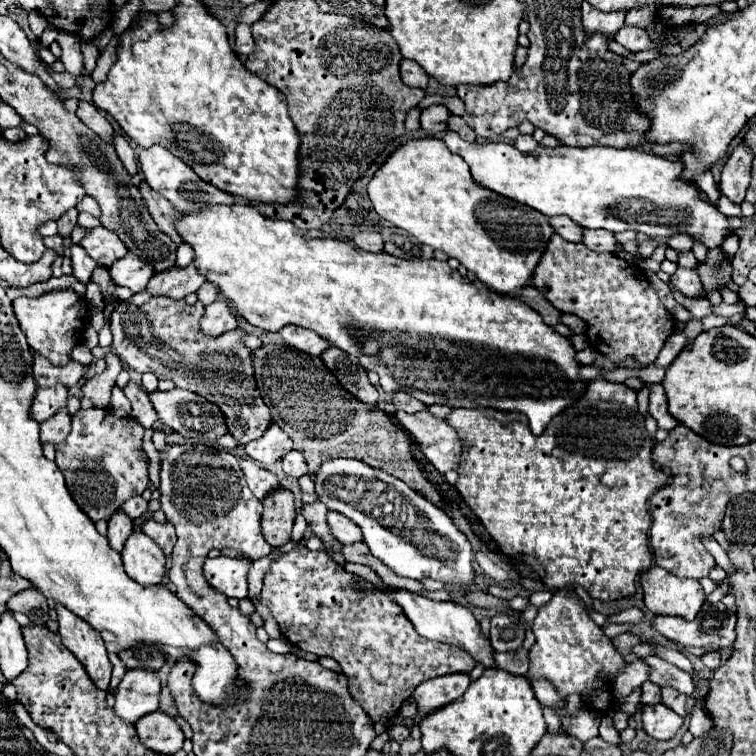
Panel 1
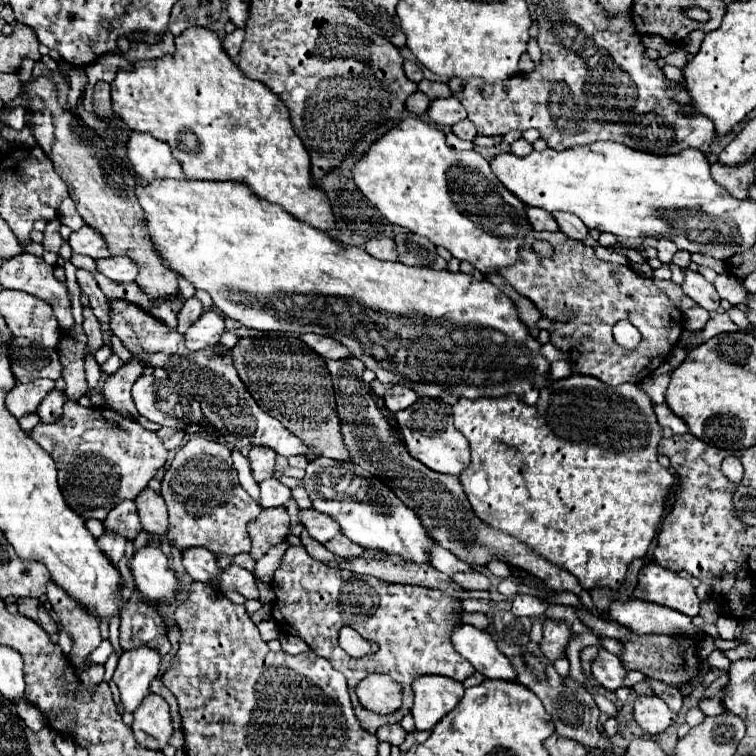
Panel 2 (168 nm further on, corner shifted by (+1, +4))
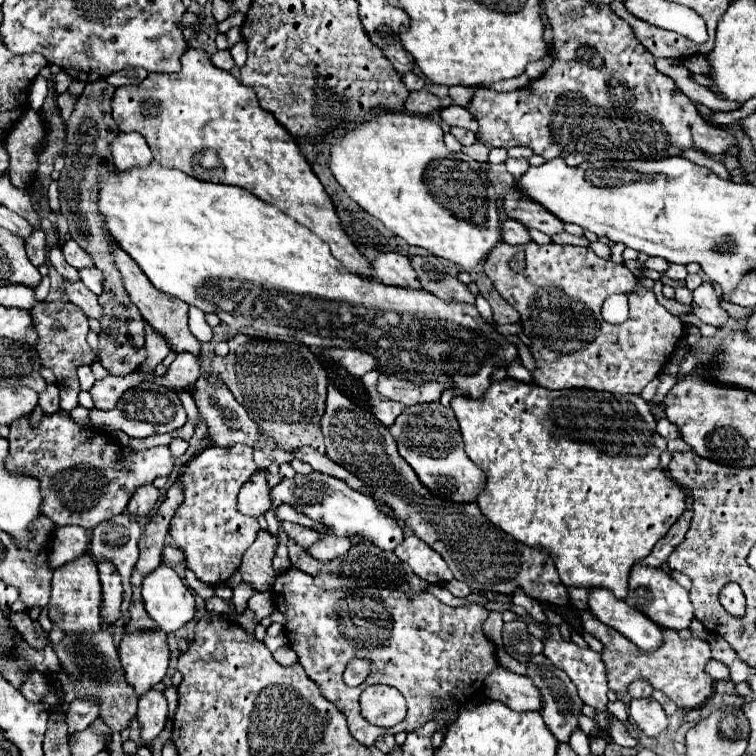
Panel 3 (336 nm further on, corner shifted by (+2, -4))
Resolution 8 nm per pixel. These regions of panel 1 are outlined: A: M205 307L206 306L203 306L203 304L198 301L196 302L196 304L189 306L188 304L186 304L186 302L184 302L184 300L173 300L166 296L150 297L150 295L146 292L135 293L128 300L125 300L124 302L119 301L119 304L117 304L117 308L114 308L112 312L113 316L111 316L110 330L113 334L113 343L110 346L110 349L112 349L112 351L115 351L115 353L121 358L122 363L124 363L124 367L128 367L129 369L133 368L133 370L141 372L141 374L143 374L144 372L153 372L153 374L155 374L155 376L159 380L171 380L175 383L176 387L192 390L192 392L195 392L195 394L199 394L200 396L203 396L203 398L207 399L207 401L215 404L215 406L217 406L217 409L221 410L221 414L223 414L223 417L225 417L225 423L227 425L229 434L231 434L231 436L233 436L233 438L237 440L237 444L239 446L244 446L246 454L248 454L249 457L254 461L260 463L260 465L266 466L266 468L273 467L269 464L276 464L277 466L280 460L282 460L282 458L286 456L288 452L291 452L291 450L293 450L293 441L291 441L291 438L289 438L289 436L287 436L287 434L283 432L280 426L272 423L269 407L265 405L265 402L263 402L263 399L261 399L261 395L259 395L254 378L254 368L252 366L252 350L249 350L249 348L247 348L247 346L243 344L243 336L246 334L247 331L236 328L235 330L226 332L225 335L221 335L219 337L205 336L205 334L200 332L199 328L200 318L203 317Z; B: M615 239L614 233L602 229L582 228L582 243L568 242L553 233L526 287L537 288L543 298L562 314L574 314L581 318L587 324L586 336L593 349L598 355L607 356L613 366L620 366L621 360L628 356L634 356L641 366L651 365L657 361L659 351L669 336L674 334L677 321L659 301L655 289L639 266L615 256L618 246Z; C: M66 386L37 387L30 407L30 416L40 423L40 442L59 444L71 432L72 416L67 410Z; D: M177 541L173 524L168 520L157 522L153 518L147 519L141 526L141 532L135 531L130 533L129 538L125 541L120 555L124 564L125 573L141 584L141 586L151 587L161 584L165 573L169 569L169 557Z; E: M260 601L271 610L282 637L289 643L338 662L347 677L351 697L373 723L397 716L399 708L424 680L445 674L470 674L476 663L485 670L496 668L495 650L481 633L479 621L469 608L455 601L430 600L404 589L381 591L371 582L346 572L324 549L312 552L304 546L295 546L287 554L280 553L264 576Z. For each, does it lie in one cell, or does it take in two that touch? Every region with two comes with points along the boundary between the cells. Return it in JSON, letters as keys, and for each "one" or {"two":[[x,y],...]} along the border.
{"A":{"two":[[272,423],[262,435],[250,441],[244,447]]},"B":{"two":[[582,243],[594,251],[614,253]]},"C":{"two":[[66,407],[61,408],[40,423]]},"D":{"two":[[141,531],[148,535],[168,558]]},"E":{"two":[[385,592],[400,606],[420,635],[462,647],[475,663]]}}

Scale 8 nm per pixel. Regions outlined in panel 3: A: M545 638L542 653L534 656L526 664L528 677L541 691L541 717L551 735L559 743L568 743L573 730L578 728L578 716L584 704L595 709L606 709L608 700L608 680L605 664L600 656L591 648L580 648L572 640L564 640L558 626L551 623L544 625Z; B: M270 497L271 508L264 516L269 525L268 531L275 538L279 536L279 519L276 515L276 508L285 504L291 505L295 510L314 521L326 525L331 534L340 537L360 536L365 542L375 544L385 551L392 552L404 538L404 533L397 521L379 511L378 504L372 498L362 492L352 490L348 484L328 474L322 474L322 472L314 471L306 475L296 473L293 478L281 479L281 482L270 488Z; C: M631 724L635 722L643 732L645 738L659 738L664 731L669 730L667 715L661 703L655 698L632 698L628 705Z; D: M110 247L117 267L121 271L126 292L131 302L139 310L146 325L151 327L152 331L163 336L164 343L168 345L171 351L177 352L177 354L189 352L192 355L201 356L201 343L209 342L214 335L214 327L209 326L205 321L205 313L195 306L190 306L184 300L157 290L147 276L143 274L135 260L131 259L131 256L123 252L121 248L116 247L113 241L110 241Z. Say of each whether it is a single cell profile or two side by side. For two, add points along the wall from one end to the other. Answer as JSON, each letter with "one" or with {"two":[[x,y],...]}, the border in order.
{"A":{"two":[[541,653],[568,677],[575,686],[575,691],[583,704]]},"B":"one","C":"one","D":{"two":[[190,306],[187,313],[187,326],[201,342]]}}

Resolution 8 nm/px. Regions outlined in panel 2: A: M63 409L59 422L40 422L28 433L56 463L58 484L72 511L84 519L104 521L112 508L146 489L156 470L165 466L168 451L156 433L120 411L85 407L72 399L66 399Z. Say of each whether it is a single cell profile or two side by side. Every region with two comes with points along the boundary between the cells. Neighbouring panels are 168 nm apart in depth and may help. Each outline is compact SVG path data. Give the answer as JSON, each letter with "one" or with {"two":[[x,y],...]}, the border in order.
{"A":"one"}

